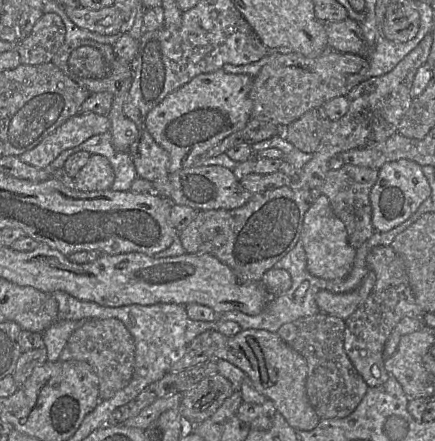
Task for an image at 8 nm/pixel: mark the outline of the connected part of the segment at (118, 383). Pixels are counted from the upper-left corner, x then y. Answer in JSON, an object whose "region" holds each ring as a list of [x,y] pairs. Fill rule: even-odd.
{"region":[[[117,318],[88,320],[71,334],[59,359],[89,363],[99,380],[99,399],[106,400],[127,386],[132,378],[135,362],[134,338]]]}

